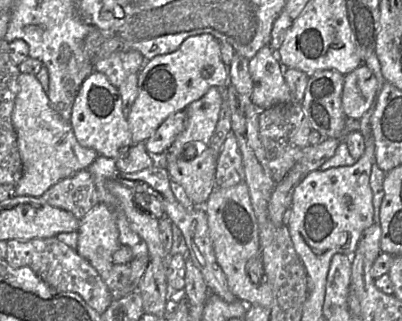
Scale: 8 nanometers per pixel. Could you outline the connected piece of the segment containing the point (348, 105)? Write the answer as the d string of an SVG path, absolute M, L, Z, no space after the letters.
M364 63L345 75L342 108L346 117L359 120L377 99L384 82Z

